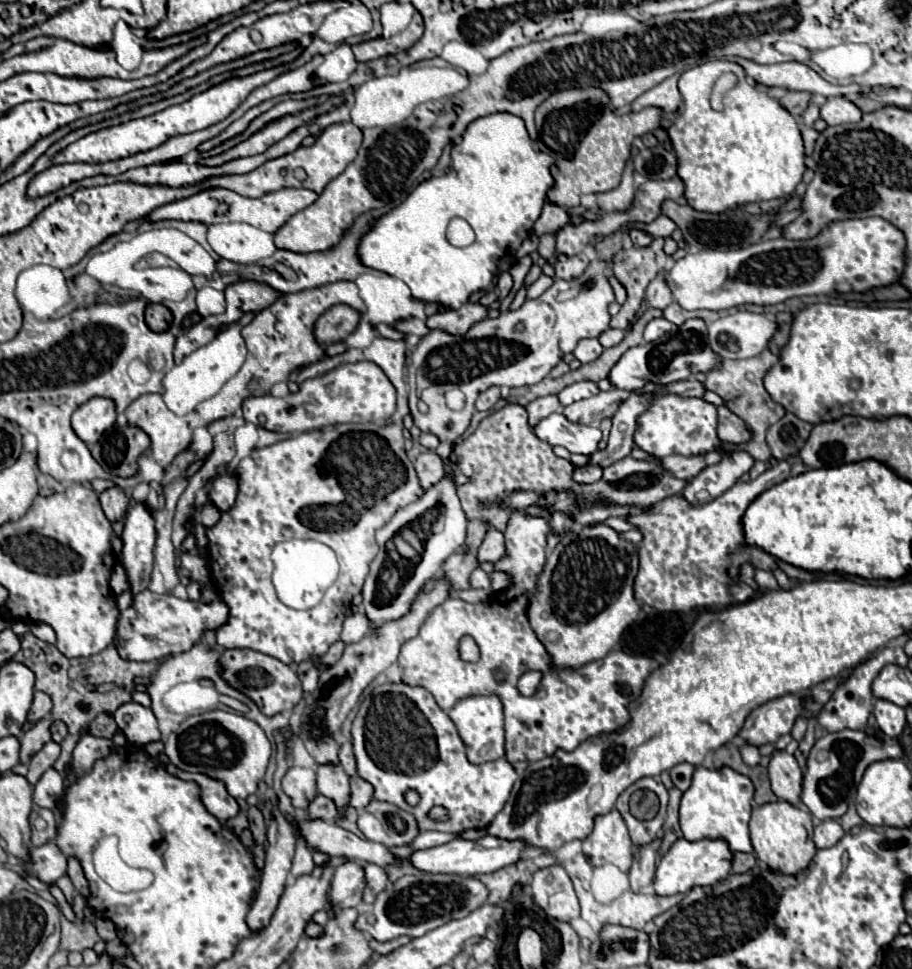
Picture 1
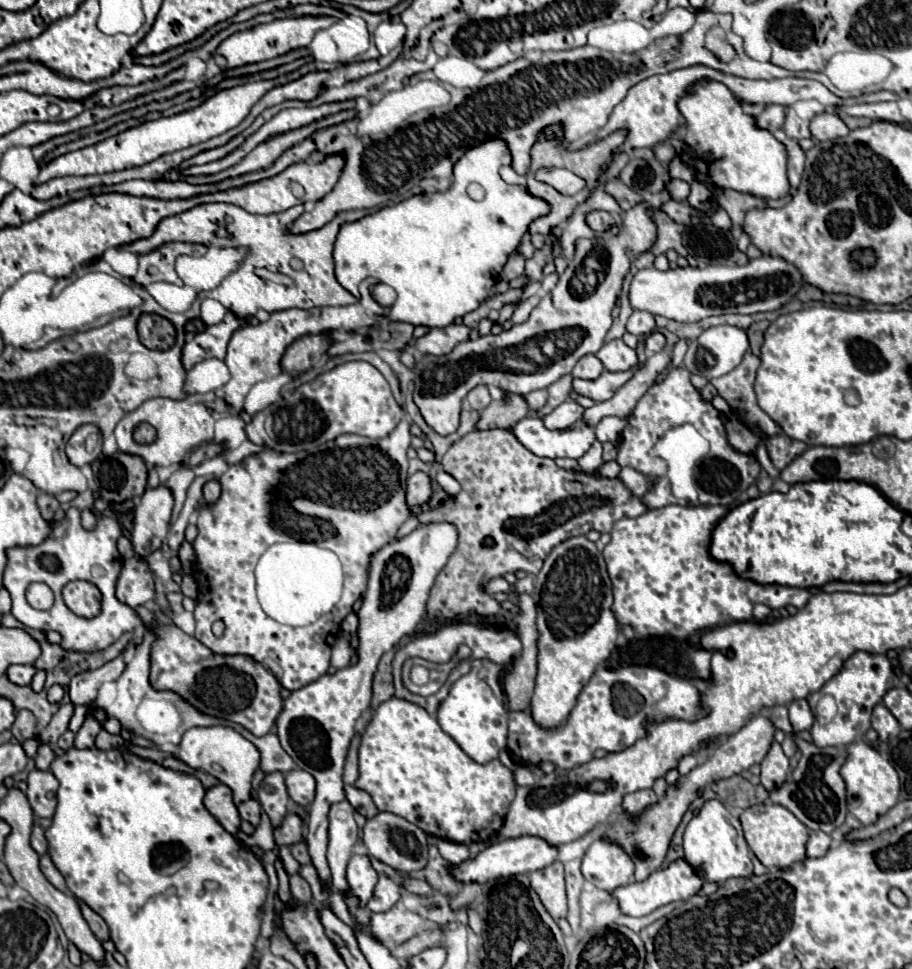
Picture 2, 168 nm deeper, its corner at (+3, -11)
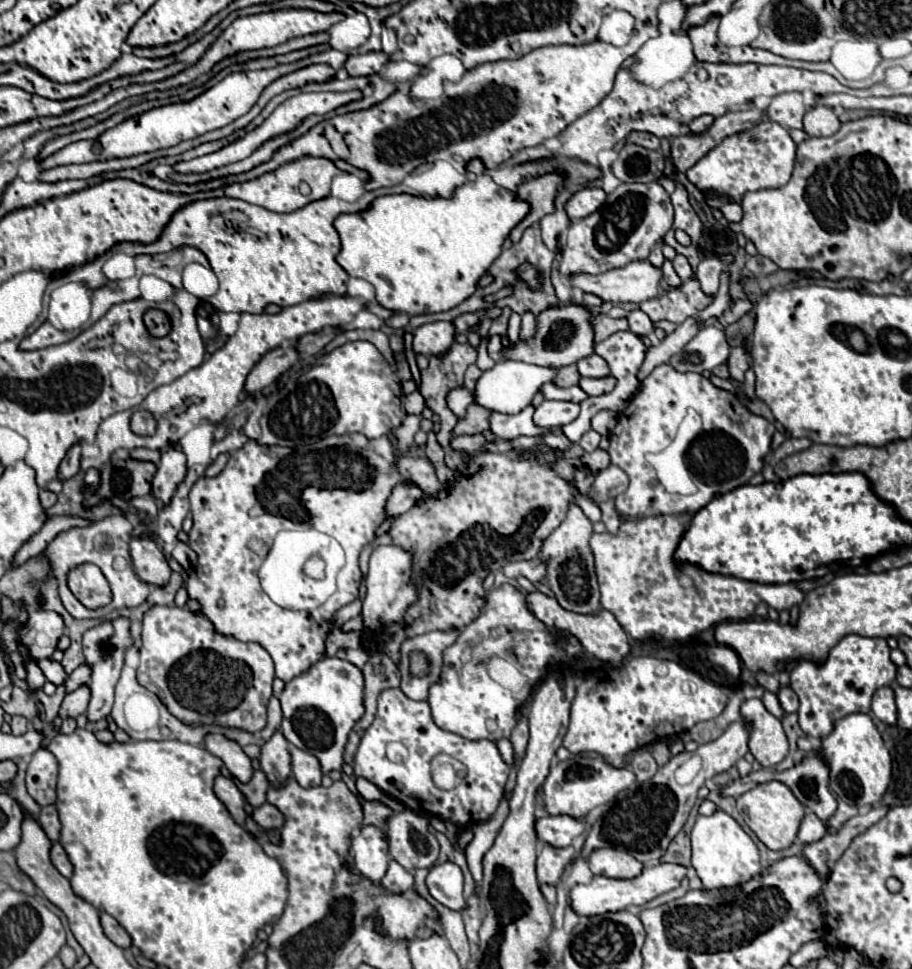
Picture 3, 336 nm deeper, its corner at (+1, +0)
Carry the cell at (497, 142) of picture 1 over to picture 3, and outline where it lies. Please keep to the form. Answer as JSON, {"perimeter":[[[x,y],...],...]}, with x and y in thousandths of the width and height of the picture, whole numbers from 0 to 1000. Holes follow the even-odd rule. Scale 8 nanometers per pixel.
{"perimeter":[[[515,164],[511,176],[524,179],[524,185],[500,193],[496,203],[461,203],[445,199],[421,201],[410,205],[404,216],[395,220],[377,220],[366,228],[375,249],[375,259],[368,265],[371,273],[384,286],[404,288],[410,294],[430,294],[428,304],[423,309],[414,309],[419,317],[447,325],[467,325],[504,315],[522,300],[526,286],[548,265],[550,251],[557,247],[559,238],[581,220],[581,212],[577,207],[568,205],[564,197],[542,189],[542,185],[533,179],[529,164]]]}

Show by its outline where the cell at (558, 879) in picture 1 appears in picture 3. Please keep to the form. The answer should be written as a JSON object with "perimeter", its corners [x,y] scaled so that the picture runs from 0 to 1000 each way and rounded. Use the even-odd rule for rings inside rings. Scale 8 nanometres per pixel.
{"perimeter":[[[592,869],[590,872],[590,884],[588,888],[588,901],[590,909],[599,913],[612,913],[614,905],[618,903],[621,893],[627,889],[629,876],[603,876],[601,870]]]}

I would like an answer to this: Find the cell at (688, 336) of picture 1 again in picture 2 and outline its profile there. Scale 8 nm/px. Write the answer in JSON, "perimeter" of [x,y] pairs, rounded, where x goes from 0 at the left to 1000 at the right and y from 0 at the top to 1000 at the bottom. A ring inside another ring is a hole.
{"perimeter":[[[697,380],[686,382],[686,384],[667,384],[664,382],[660,388],[657,388],[654,392],[649,392],[649,394],[629,390],[629,405],[636,407],[636,409],[645,409],[651,415],[669,413],[673,409],[673,405],[693,390],[695,382]]]}

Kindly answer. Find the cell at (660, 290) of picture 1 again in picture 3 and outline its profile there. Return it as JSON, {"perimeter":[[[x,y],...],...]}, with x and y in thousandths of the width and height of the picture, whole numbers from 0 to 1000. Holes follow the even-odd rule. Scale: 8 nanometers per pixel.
{"perimeter":[[[695,319],[689,323],[689,333],[691,333],[691,342],[697,346],[711,346],[717,342],[717,333],[713,331],[713,327],[704,321],[704,319]]]}

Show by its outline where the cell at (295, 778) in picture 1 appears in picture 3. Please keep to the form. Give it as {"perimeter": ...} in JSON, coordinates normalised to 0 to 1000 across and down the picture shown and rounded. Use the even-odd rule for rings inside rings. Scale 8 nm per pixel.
{"perimeter":[[[329,773],[320,775],[320,798],[331,812],[346,812],[353,806],[353,794],[349,783]]]}

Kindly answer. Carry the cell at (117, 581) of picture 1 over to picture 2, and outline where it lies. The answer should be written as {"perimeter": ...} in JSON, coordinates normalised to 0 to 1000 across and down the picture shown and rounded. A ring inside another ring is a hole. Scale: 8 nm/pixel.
{"perimeter":[[[147,574],[136,580],[127,603],[127,615],[140,625],[158,625],[169,619],[169,592],[158,576]]]}

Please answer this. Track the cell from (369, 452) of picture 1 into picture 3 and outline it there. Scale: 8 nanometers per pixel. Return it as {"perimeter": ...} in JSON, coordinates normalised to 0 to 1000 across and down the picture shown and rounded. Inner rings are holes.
{"perimeter":[[[445,428],[439,441],[428,445],[417,453],[404,453],[397,447],[362,449],[349,455],[342,461],[305,461],[305,459],[285,459],[272,455],[265,463],[252,470],[246,486],[237,492],[219,492],[208,507],[208,523],[213,534],[213,546],[206,550],[208,564],[217,573],[217,583],[204,600],[206,616],[219,622],[219,633],[235,643],[235,649],[248,657],[261,662],[285,664],[298,678],[303,686],[303,699],[318,703],[336,695],[344,684],[357,678],[357,657],[364,649],[364,635],[368,628],[386,622],[393,616],[393,604],[397,598],[395,589],[395,571],[410,556],[410,548],[423,536],[423,519],[432,505],[439,498],[436,488],[436,467],[447,467],[454,455],[456,445],[461,443],[458,428]],[[434,453],[434,457],[430,457]],[[309,546],[336,548],[344,546],[366,554],[377,571],[379,583],[371,593],[371,610],[344,631],[314,631],[296,620],[287,610],[283,600],[283,585],[287,583],[300,552]],[[239,618],[246,620],[246,628],[239,628]]]}

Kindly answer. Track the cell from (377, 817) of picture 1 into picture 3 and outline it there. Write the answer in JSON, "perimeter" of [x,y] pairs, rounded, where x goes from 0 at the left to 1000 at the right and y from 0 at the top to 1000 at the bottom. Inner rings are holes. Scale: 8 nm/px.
{"perimeter":[[[445,835],[423,845],[425,882],[445,899],[471,897],[480,886],[480,868],[469,858],[469,845]]]}

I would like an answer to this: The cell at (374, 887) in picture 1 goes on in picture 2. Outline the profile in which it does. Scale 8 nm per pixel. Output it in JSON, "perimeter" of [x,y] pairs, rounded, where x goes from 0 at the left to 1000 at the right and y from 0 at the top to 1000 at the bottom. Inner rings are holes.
{"perimeter":[[[421,900],[414,906],[410,925],[404,929],[404,937],[408,941],[425,941],[434,931],[439,929],[439,912],[430,908],[428,904],[421,904]]]}

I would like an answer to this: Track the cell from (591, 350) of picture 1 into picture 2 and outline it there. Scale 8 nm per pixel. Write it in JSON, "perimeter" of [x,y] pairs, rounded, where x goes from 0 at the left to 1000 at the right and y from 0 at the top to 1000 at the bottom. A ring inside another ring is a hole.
{"perimeter":[[[645,365],[645,367],[634,372],[634,376],[627,382],[627,388],[629,390],[638,390],[638,392],[654,392],[660,384],[662,384],[660,374],[654,367]]]}

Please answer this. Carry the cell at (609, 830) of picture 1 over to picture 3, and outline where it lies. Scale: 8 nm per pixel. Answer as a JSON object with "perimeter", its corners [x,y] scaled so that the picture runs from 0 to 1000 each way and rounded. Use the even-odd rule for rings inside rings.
{"perimeter":[[[669,874],[651,876],[645,884],[645,893],[647,893],[651,903],[678,905],[678,907],[697,905],[706,895],[691,880],[680,878],[680,876],[669,876]]]}

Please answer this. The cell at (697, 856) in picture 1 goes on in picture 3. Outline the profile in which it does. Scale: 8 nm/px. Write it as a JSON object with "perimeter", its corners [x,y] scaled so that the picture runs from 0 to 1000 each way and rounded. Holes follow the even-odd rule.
{"perimeter":[[[721,891],[717,895],[706,895],[700,905],[693,907],[671,907],[671,905],[651,905],[649,911],[645,913],[632,913],[625,920],[627,928],[627,938],[636,944],[649,946],[649,944],[660,944],[667,940],[682,940],[691,934],[706,934],[715,930],[717,926],[732,922],[741,915],[746,915],[748,907],[752,905],[754,897],[743,891]]]}

